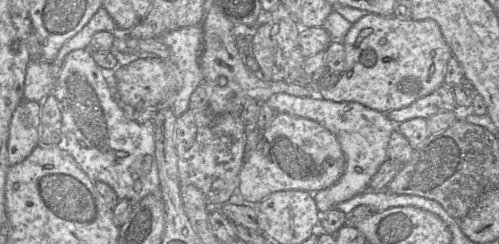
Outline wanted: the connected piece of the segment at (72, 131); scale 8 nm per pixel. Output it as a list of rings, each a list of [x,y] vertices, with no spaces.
[[[74,50],[66,56],[52,93],[58,101],[62,115],[62,147],[93,182],[108,184],[119,200],[128,199],[133,203],[151,193],[160,192],[152,124],[140,124],[127,116],[111,96],[105,71],[96,64],[88,50]]]

